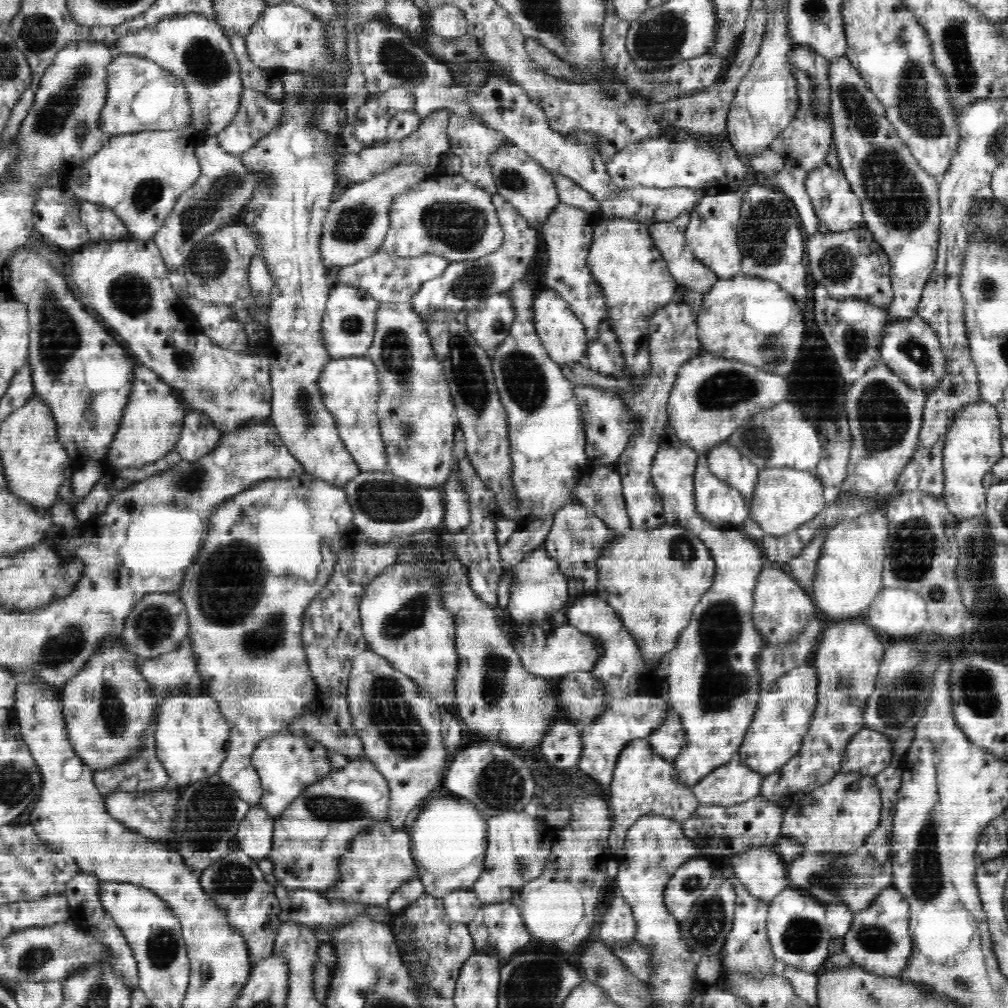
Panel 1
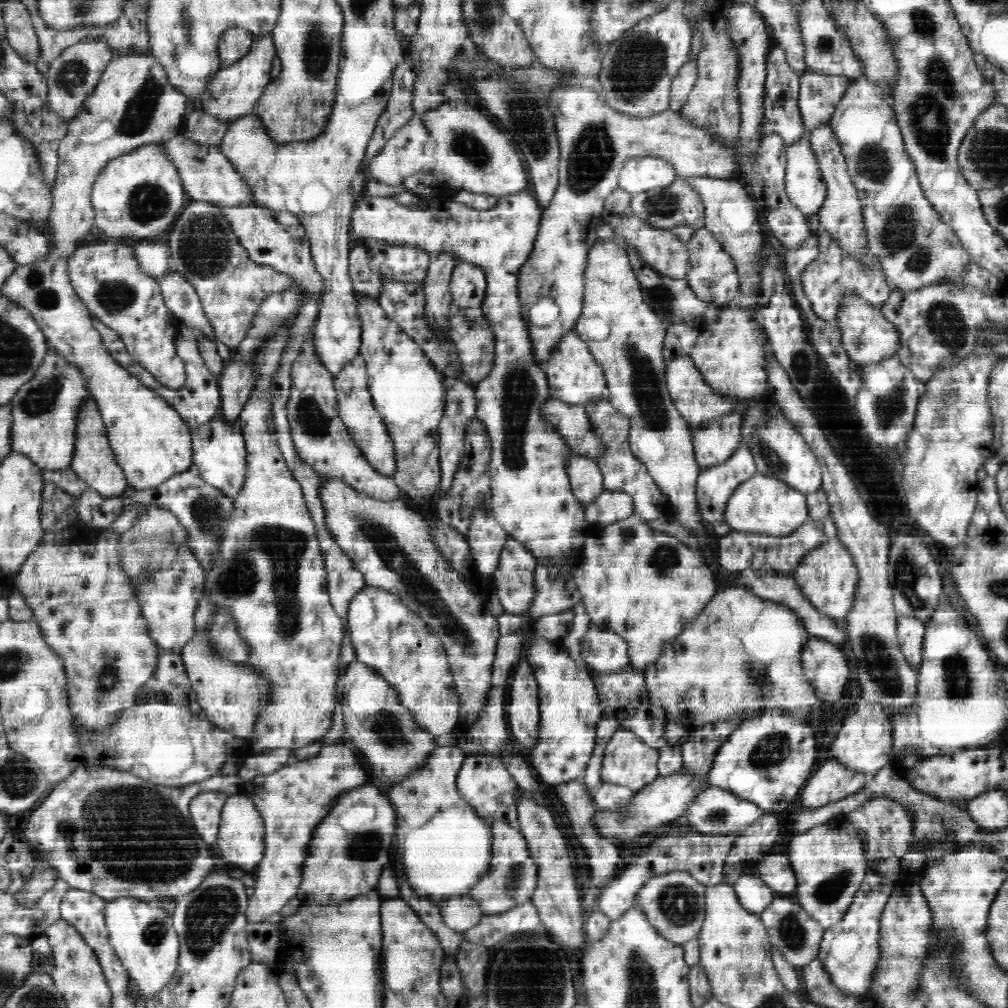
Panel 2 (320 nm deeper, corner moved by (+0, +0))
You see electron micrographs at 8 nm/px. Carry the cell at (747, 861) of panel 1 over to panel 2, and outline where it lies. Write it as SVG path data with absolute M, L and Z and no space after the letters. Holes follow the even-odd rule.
M742 875L732 884L736 891L740 904L748 911L760 915L763 910L774 900L774 890L763 883L763 880L755 875Z

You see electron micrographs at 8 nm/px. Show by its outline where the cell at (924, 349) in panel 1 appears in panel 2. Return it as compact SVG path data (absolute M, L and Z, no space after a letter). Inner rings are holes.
M848 296L842 303L842 312L834 320L838 322L839 329L842 330L843 347L852 362L869 365L892 357L898 352L899 331L896 330L894 323L884 319L880 310L865 305L858 296Z

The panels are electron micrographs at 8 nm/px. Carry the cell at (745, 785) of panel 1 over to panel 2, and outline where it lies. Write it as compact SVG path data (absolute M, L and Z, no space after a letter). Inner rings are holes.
M708 787L703 793L698 794L698 798L687 808L686 815L688 824L694 832L728 836L730 832L746 829L765 813L759 806L747 799L736 797L730 791L720 789L720 787Z

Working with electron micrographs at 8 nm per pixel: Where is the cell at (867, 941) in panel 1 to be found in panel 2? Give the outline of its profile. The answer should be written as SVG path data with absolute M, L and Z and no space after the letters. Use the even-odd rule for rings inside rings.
M868 870L860 890L857 890L842 920L826 929L823 934L817 957L829 974L831 984L844 994L863 996L871 985L879 958L882 956L882 950L879 948L881 914L896 884L892 885L892 882L880 873Z

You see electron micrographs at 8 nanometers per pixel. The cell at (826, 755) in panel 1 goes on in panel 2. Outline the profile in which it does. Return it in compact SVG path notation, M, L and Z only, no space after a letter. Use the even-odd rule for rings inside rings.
M811 636L804 643L802 663L806 679L820 700L836 702L844 696L850 668L837 644Z

